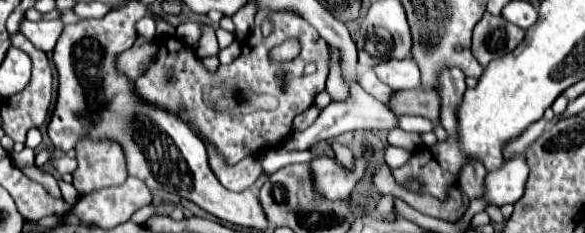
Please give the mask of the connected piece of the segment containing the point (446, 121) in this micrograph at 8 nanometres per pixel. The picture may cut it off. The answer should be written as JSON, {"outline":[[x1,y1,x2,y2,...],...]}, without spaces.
{"outline":[[444,69,440,75,440,89,438,95,442,99,442,113,440,123,446,129,448,137,456,133,456,105,460,105,460,99,464,97,466,83,464,73,460,69]]}

